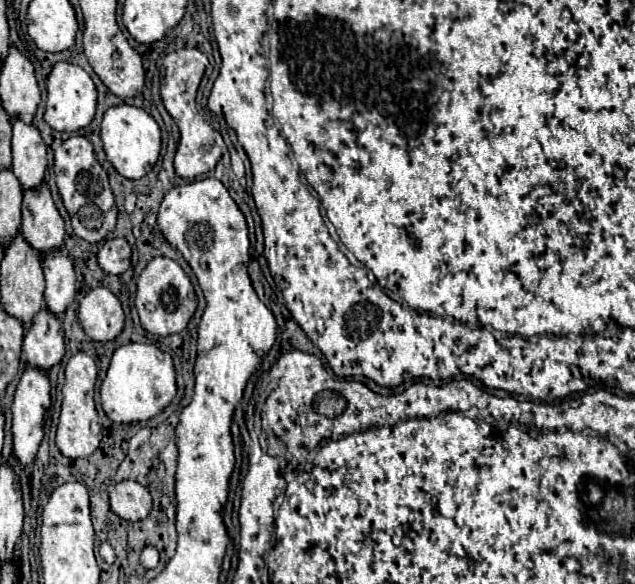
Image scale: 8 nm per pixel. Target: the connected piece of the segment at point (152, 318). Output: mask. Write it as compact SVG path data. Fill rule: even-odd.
M154 257L138 277L136 291L136 309L142 321L142 327L152 335L174 335L186 329L188 321L196 311L196 293L194 285L182 267L168 257Z

